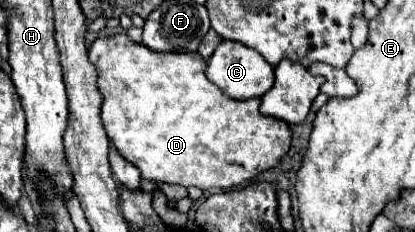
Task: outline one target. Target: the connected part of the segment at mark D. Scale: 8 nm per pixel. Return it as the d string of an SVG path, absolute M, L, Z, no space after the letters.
M105 35L95 39L89 45L89 59L99 69L99 91L103 95L103 125L109 133L109 139L113 147L131 161L139 171L143 179L155 181L155 183L177 183L183 187L199 187L199 189L229 189L233 185L241 185L243 181L259 175L265 169L271 169L277 165L277 161L289 151L291 147L291 129L285 121L275 121L275 117L263 117L259 113L259 99L231 99L227 97L215 83L211 83L205 77L205 61L199 57L199 53L157 53L147 49L143 43L131 41L127 35Z

